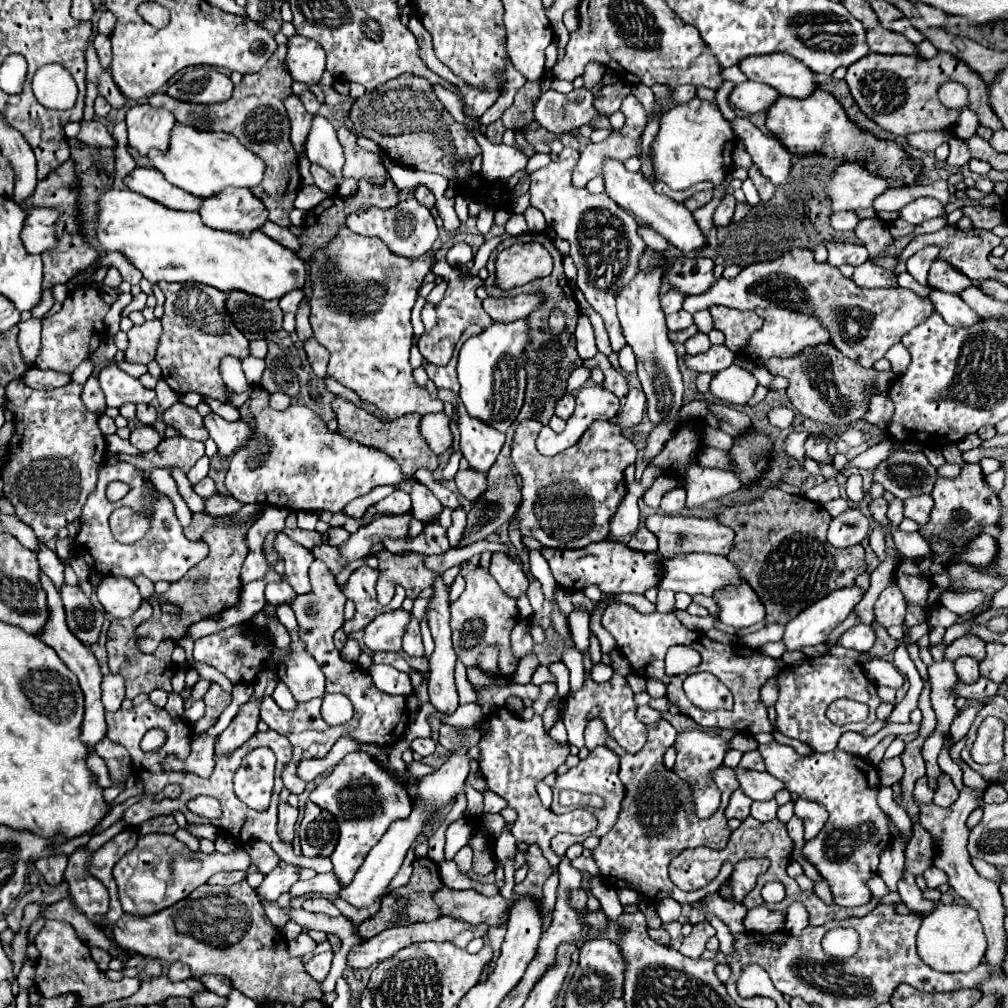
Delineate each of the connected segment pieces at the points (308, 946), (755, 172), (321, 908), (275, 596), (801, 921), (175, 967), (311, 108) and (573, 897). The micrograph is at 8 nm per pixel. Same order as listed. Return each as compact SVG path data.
M305 932L299 934L295 940L287 942L287 950L291 956L305 956L305 954L311 954L315 948L317 948L317 942Z
M755 164L749 168L749 178L753 180L753 184L755 184L755 188L757 188L757 192L759 192L759 196L761 196L761 202L767 202L771 196L773 196L773 192L775 192L775 188L773 188L773 184L759 172L759 168L755 168Z
M315 896L315 898L309 898L303 902L303 908L307 912L323 912L323 914L329 914L329 916L339 916L341 912L331 904L331 900L327 898L321 898L321 896Z
M277 582L277 584L267 584L267 590L265 590L265 598L269 604L277 606L277 602L283 602L283 600L293 600L297 598L295 590L289 586L289 582Z
M793 904L789 910L787 910L787 922L785 922L785 928L789 928L789 934L791 936L801 936L801 930L807 926L807 910L801 906L801 904Z
M173 962L171 968L169 968L169 972L167 972L167 978L173 980L173 982L179 982L179 980L187 980L187 978L191 978L191 972L189 972L189 968L187 968L185 964Z
M303 92L301 96L299 96L301 100L303 100L303 106L305 106L305 110L309 112L309 114L317 114L319 112L319 108L321 108L321 102L317 100L317 96L313 94L313 92Z
M579 889L571 891L569 904L571 904L571 908L575 908L577 912L581 912L581 910L587 906L587 894L585 894L585 890Z

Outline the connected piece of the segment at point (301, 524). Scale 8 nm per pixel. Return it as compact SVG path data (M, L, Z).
M298 511L297 527L303 530L315 530L318 521L318 513L314 511Z

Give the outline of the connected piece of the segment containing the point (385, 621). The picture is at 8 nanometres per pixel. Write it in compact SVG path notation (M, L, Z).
M403 608L393 610L393 612L385 612L385 614L377 616L365 628L363 642L373 652L377 652L377 650L401 652L401 642L403 642L401 638L405 634L405 628L409 622L411 622L411 614L405 612Z

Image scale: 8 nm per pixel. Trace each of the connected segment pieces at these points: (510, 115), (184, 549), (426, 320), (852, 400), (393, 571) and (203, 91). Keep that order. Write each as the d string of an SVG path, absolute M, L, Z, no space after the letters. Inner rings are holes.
M525 82L514 97L513 104L501 119L507 129L529 128L533 124L533 104L541 94L541 82Z
M117 462L113 466L105 464L99 470L99 484L87 498L87 504L81 512L81 530L75 538L75 556L83 558L89 570L95 570L103 576L129 576L135 578L139 574L147 576L149 580L167 580L167 582L177 582L179 578L185 576L185 572L195 566L199 560L203 560L209 552L205 542L191 542L185 538L183 528L175 516L173 504L167 496L157 491L154 486L149 486L144 481L144 473L127 464L127 462ZM113 480L121 480L131 486L129 494L121 498L119 502L109 502L105 496L107 484ZM154 499L157 499L154 501ZM117 506L140 507L147 512L151 520L151 530L145 538L133 542L133 544L119 544L109 528L109 516Z
M427 302L423 306L423 312L421 312L421 320L423 320L423 326L425 330L431 330L435 326L435 306L431 302Z
M819 344L815 348L805 348L799 356L791 360L771 360L767 370L773 376L789 378L789 400L791 404L807 418L821 422L831 428L843 428L853 422L859 422L867 414L871 396L865 392L865 386L873 384L877 390L889 390L895 380L893 372L877 372L875 368L863 368L853 360L847 360L835 346Z
M379 552L379 582L377 586L401 584L409 598L417 598L421 590L431 586L433 570L425 568L419 554L393 556L391 552Z
M211 66L191 68L167 90L169 96L193 104L225 102L231 98L231 92L233 92L231 78Z

